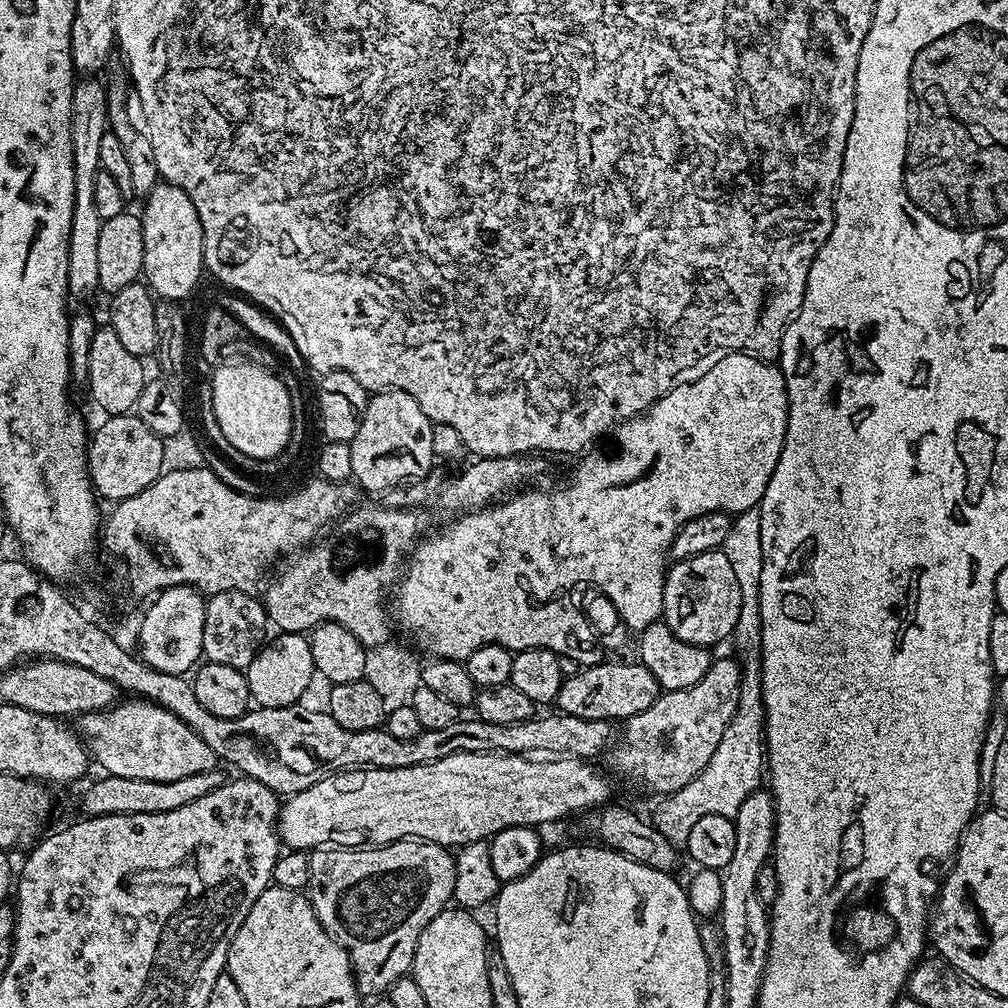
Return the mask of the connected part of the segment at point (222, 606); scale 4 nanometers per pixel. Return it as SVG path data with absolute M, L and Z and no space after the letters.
M219 592L207 597L204 610L203 659L222 666L248 669L252 660L264 648L264 635L270 631L270 621L263 603L250 592Z

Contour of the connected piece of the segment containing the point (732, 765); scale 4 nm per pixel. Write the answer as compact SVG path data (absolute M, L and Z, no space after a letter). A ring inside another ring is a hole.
M750 664L746 670L746 708L737 708L740 722L736 726L726 726L718 750L710 757L710 762L682 790L665 795L664 800L650 816L650 823L671 842L677 850L684 848L686 838L698 818L706 814L722 814L736 817L738 806L761 787L760 776L766 772L766 745L764 743L764 699L761 696L760 664ZM740 724L740 726L738 726Z

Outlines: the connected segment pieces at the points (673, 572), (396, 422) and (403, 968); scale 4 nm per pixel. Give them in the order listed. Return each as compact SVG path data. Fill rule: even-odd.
M727 551L698 553L697 556L677 559L672 565L664 578L663 623L682 642L713 646L719 640L727 641L730 629L738 622L738 610L742 610L738 574L730 566Z
M395 390L375 393L366 406L366 414L362 414L358 434L350 441L352 480L368 484L370 491L380 494L396 485L425 479L434 465L432 425L410 394Z
M409 838L407 840L394 840L390 844L361 846L358 848L321 846L309 855L308 865L310 866L310 878L308 879L306 889L308 901L314 905L316 917L320 925L348 951L348 961L352 963L352 974L356 978L356 991L360 993L361 997L368 998L368 995L372 992L372 988L376 992L383 993L394 982L398 982L398 978L409 975L412 966L412 955L418 946L418 938L422 934L422 930L438 913L443 912L445 908L449 907L452 900L454 878L456 877L456 860L453 853L443 844L432 844L429 840L414 840ZM340 876L349 878L349 882L339 882L338 878Z

